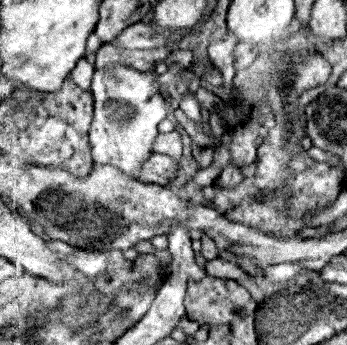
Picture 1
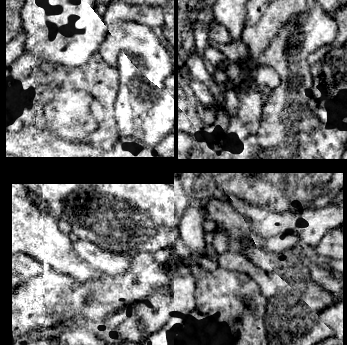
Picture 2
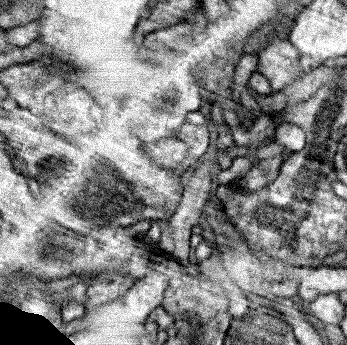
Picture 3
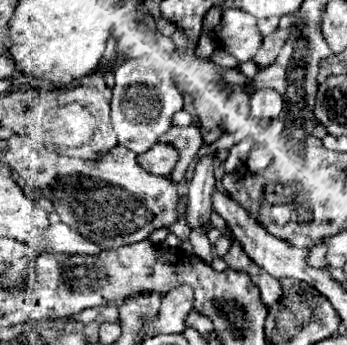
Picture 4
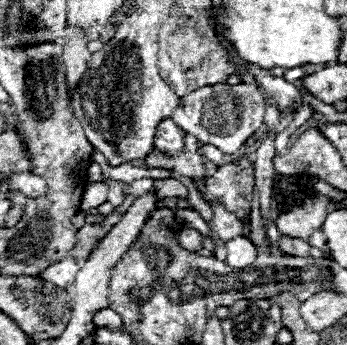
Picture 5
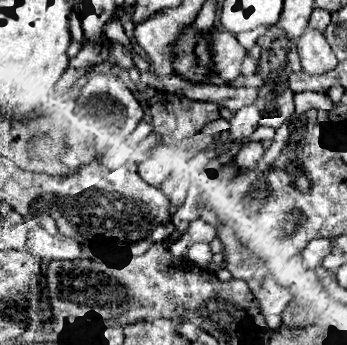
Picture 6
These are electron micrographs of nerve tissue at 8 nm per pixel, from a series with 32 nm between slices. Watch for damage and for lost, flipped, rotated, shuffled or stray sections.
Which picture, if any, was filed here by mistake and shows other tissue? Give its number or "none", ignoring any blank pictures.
none

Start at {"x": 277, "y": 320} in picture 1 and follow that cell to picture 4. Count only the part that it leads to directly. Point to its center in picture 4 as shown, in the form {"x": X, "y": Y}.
{"x": 302, "y": 316}

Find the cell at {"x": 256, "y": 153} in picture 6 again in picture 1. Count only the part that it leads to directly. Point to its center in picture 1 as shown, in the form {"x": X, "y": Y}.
{"x": 232, "y": 177}

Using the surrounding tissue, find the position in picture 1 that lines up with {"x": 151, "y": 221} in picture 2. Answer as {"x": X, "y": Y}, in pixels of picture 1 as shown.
{"x": 122, "y": 219}

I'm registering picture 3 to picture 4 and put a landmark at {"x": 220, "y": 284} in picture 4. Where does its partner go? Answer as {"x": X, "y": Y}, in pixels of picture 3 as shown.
{"x": 191, "y": 289}

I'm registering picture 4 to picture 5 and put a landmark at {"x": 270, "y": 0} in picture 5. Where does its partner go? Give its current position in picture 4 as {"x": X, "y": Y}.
{"x": 37, "y": 36}

